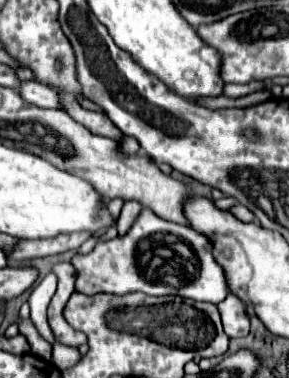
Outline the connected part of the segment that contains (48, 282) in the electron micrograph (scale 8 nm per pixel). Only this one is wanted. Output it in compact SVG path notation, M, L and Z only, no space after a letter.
M48 273L32 291L28 303L30 303L30 319L32 323L36 325L38 333L48 341L48 343L54 343L54 335L48 327L48 321L46 321L46 309L48 309L48 303L52 299L52 295L56 293L56 285L58 285L58 279L54 273Z

